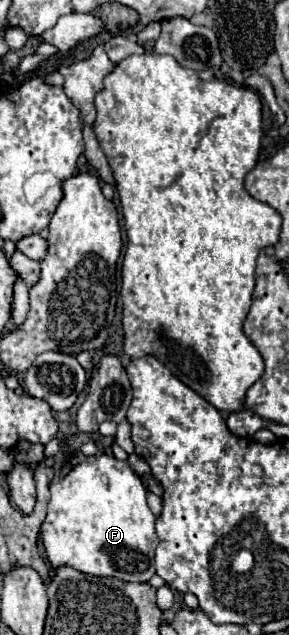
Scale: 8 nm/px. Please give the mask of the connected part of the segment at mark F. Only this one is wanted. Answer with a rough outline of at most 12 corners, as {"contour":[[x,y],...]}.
{"contour":[[76,456],[50,480],[54,568],[148,582],[156,518],[128,462]]}

